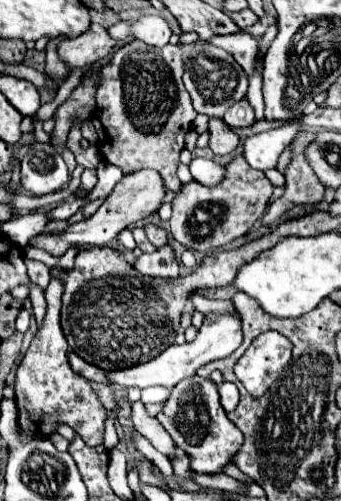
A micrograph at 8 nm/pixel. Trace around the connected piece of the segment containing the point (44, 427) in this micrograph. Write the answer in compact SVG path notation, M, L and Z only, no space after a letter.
M58 277L50 279L50 285L44 291L46 297L46 315L42 327L36 331L22 363L16 369L16 405L18 405L18 425L24 439L44 439L56 431L56 423L70 425L86 445L96 447L104 441L104 421L106 413L98 397L90 389L88 381L76 375L68 363L66 351L68 343L60 327L60 305L62 305L64 285Z

